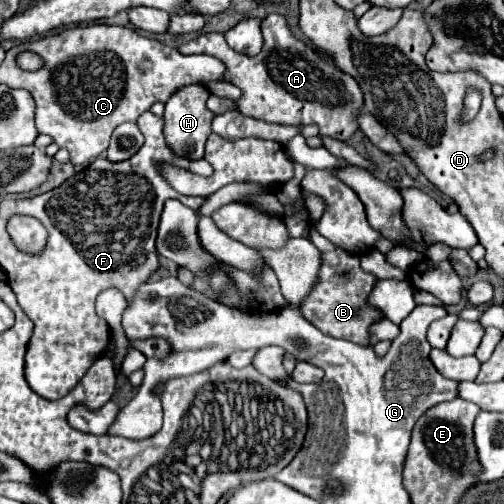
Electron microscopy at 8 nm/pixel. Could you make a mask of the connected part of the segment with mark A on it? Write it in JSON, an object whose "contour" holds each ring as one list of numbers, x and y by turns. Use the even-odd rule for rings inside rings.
{"contour":[[278,14,266,16,262,20,262,36,264,36,264,46,252,58,238,54,236,50,230,50,224,36,218,32,202,34,200,38,180,46,178,50,182,54,210,54,222,60,230,72,230,76,226,76,226,82,236,84,244,92,244,96,238,100,238,108,242,114,262,120,262,122,270,122,270,124,294,124,294,126,316,124,322,136,332,136,342,142,350,140,358,132,358,116,364,112,364,96,358,82,350,74,344,74,330,56,320,56,306,40,296,38,290,32,284,16,278,16]]}

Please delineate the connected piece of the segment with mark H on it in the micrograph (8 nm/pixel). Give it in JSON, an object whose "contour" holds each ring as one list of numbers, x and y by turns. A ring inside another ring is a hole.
{"contour":[[186,86,180,88,168,102,164,110,164,136,168,148,184,158,200,160,204,154,204,142,212,133,211,124,214,114,206,107,210,91,202,86]]}

